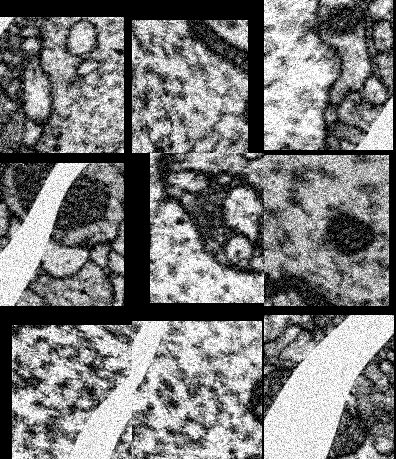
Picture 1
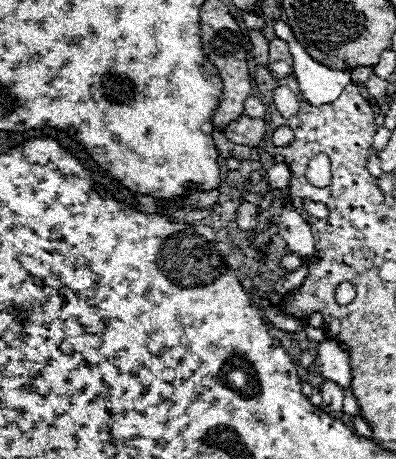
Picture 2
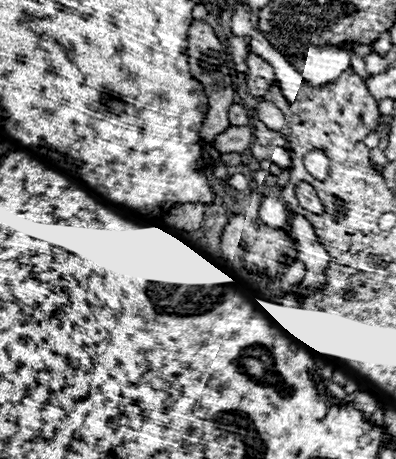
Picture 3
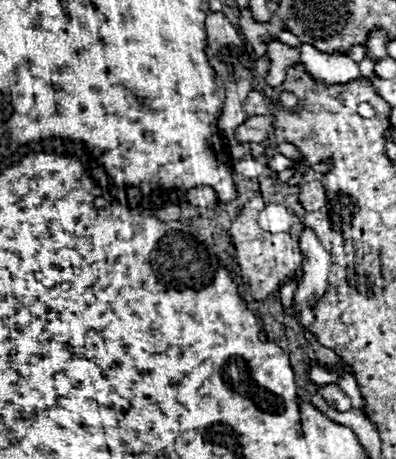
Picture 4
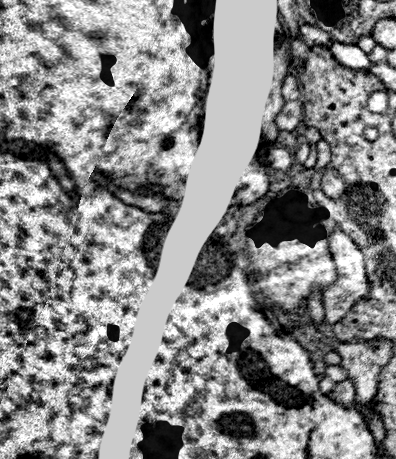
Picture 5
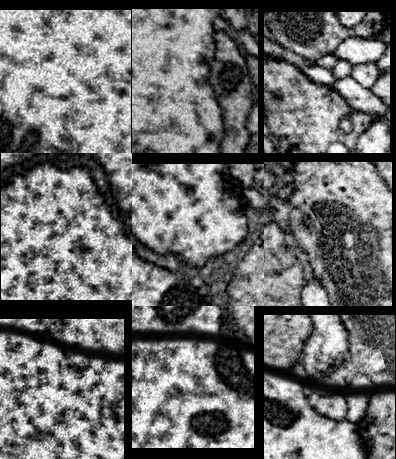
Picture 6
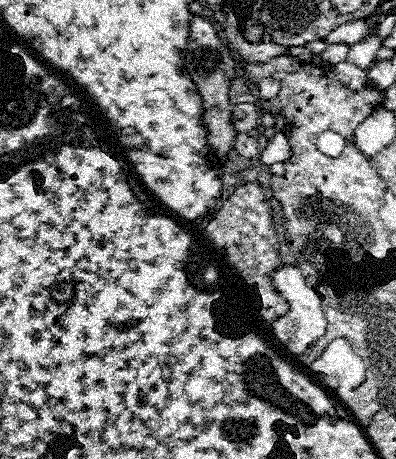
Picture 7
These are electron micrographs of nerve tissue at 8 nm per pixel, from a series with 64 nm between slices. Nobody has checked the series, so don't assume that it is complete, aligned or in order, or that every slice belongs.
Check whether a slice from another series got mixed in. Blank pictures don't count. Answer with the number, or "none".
none

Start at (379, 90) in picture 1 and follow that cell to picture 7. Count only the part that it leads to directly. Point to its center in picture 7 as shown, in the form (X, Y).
(240, 93)

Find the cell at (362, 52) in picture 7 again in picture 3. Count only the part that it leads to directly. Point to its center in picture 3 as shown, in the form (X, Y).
(375, 64)

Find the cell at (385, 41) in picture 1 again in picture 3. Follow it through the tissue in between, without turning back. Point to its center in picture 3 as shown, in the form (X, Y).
(238, 47)

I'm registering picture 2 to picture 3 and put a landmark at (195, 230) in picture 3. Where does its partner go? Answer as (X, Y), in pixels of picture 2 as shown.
(211, 216)

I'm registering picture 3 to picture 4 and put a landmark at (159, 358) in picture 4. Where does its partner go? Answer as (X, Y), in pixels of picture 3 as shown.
(148, 374)

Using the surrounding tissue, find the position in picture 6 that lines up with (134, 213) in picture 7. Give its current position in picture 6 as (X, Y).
(115, 237)

